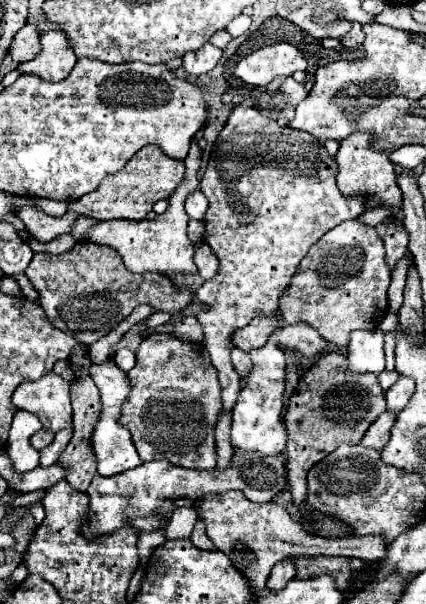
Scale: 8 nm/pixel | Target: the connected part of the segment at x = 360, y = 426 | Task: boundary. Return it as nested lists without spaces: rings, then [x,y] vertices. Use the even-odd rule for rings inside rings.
[[[341,350],[323,354],[299,380],[285,410],[287,440],[287,468],[289,468],[289,492],[299,508],[305,532],[311,532],[309,516],[311,508],[305,504],[307,472],[321,458],[331,454],[339,444],[359,444],[367,428],[387,410],[385,392],[381,390],[375,374],[355,374],[347,366],[347,356]]]

